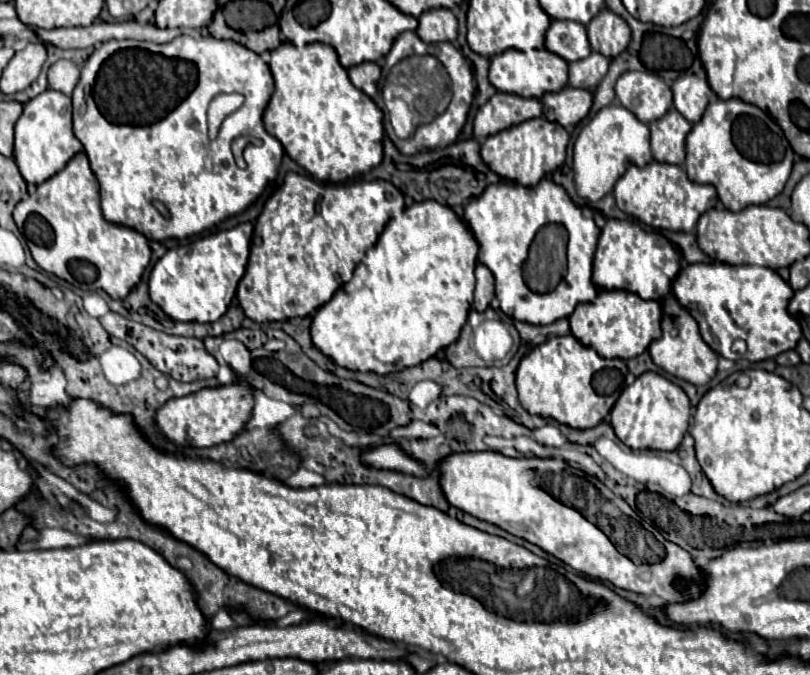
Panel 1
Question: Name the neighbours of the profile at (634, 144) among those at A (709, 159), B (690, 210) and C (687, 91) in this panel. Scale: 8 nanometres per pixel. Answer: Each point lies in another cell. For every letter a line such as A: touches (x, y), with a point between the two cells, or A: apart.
A: apart
B: touches (625, 172)
C: apart

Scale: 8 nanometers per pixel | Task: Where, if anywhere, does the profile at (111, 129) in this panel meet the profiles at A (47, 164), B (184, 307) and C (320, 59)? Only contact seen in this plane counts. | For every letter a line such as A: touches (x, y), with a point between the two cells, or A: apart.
A: touches (72, 125)
B: touches (199, 235)
C: touches (264, 111)

